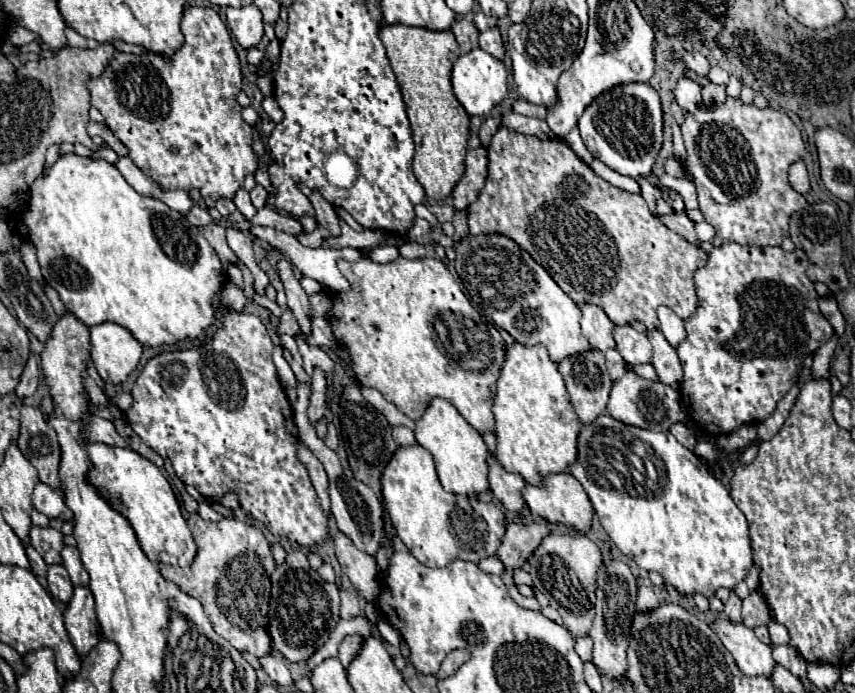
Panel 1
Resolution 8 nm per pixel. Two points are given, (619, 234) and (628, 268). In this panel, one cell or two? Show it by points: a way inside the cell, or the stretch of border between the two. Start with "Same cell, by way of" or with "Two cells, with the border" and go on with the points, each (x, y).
Same cell, by way of (622, 251)

